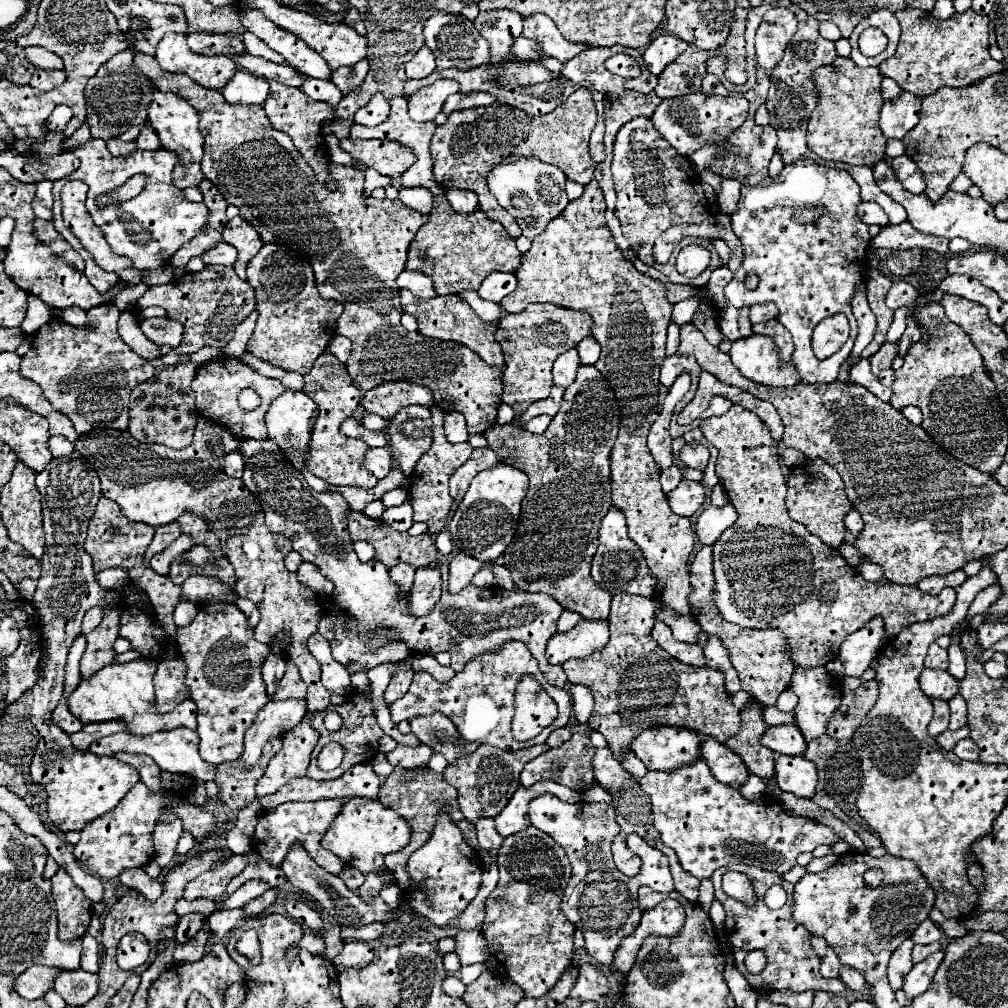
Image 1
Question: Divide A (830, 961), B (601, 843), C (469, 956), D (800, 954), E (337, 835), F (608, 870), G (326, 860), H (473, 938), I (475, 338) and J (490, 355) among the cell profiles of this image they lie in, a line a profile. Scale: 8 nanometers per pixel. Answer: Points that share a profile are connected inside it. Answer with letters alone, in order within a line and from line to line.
A
B F
C H
D
E
G
I J

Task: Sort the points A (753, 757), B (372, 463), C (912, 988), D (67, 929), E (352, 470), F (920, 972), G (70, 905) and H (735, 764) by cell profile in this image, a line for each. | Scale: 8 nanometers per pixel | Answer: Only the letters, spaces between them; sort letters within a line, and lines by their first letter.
A
B
C F
D G
E
H

